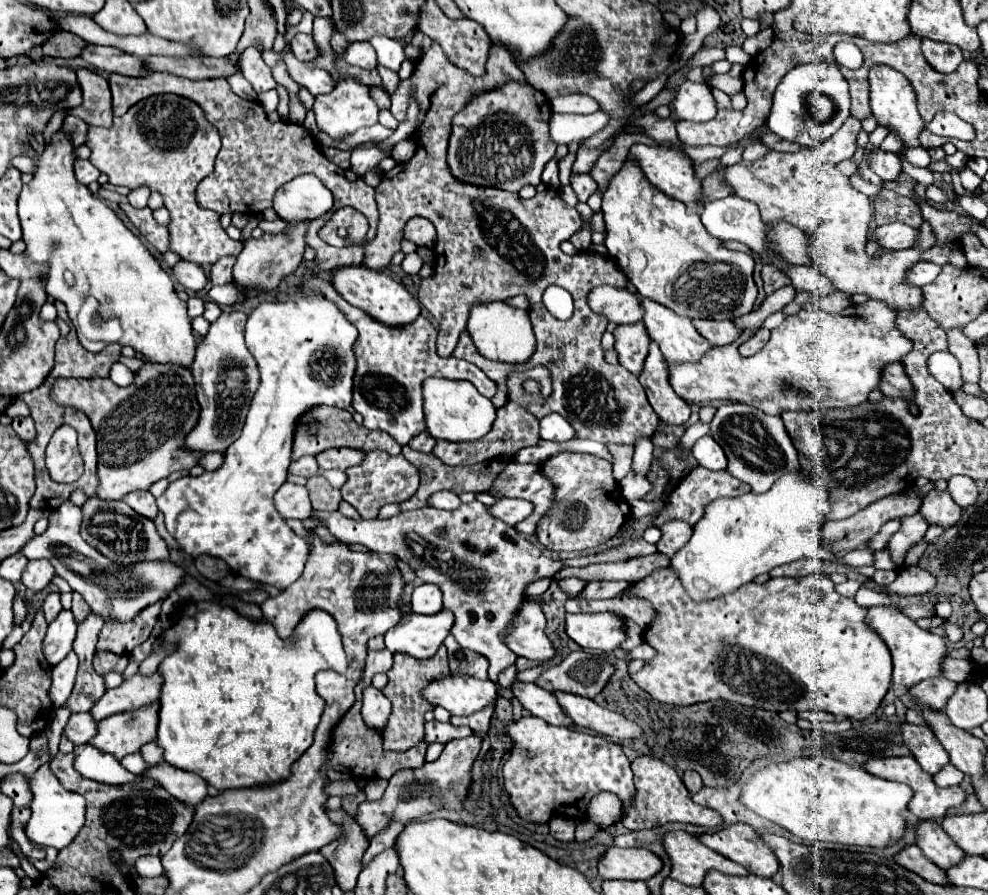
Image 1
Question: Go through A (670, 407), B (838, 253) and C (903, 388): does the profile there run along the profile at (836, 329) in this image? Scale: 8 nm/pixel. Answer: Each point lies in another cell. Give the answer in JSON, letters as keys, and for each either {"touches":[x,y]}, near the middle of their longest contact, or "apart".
{"A":{"touches":[671,384]},"B":{"touches":[884,302]},"C":{"touches":[882,370]}}

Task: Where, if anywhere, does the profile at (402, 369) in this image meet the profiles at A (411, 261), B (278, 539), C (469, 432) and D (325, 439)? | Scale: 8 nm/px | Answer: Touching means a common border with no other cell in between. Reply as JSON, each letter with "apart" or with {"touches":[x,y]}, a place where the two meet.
{"A":"apart","B":{"touches":[354,341]},"C":{"touches":[447,379]},"D":{"touches":[384,432]}}

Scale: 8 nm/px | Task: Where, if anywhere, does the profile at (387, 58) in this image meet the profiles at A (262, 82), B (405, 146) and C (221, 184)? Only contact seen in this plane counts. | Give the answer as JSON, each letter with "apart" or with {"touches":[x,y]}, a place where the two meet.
{"A":"apart","B":"apart","C":"apart"}

